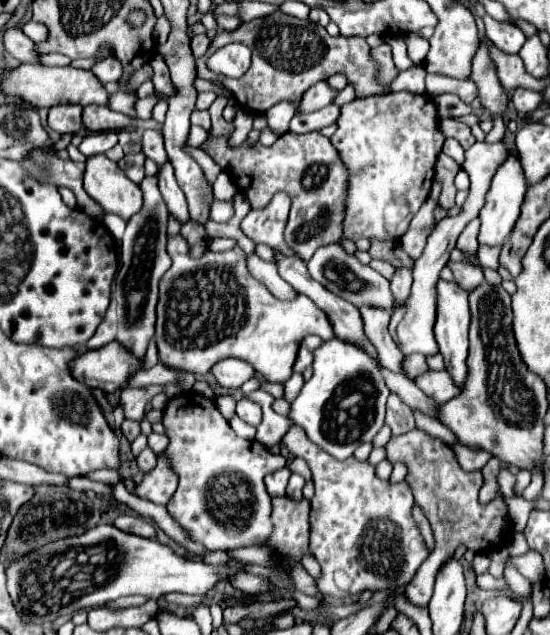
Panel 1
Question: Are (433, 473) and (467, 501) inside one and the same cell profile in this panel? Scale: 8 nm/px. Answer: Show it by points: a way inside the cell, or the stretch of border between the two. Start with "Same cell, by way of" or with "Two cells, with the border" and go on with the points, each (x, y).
Same cell, by way of (439, 492)

